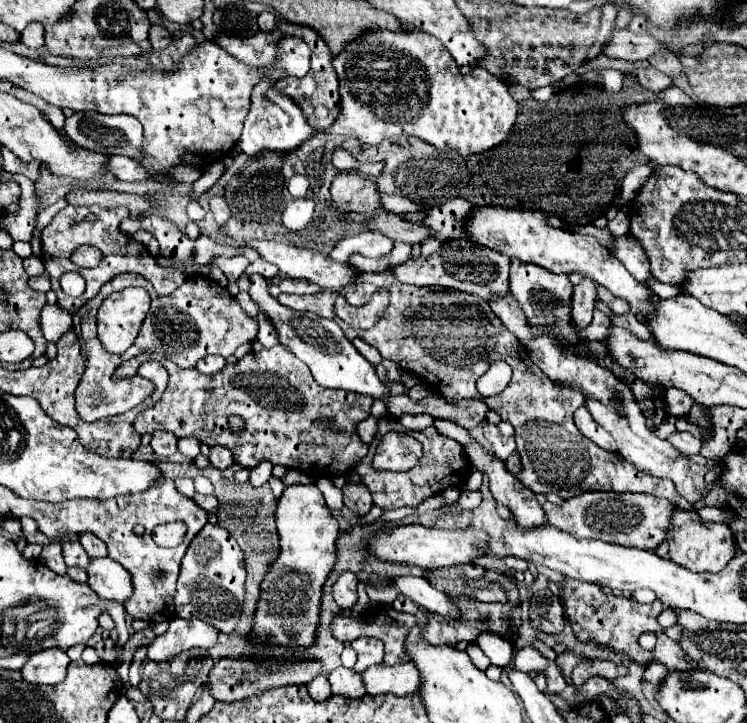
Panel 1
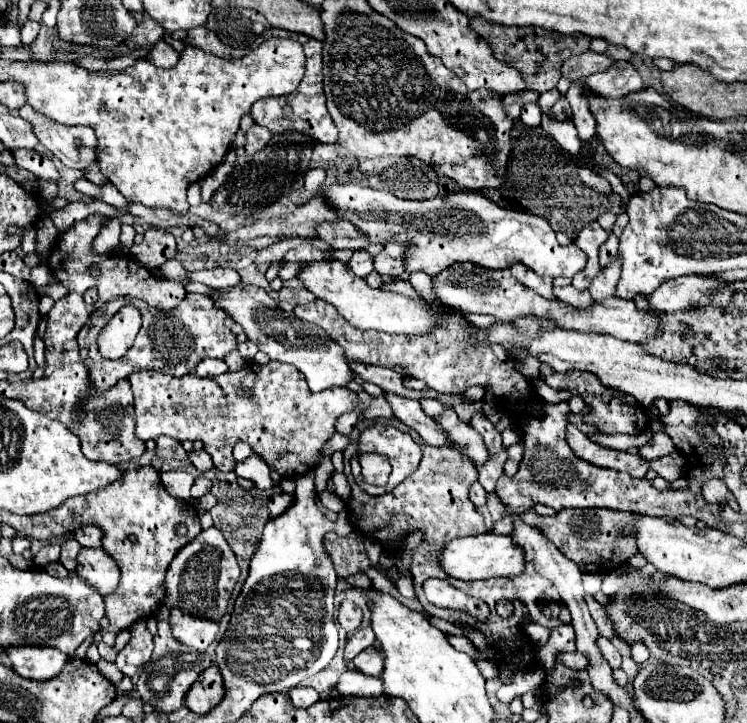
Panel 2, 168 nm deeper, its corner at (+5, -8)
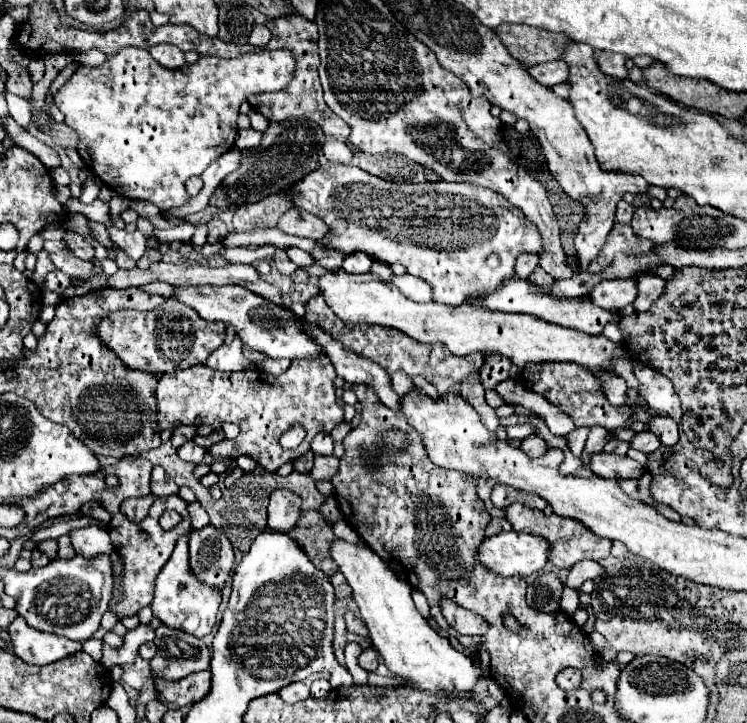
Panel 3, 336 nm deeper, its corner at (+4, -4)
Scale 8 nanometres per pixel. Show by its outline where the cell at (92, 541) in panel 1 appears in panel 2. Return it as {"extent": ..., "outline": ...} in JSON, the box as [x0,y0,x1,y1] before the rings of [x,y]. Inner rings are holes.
{"extent":[75,524,103,546],"outline":[[[85,524],[75,530],[75,540],[81,546],[101,546],[101,538],[103,538],[103,530],[93,524]]]}

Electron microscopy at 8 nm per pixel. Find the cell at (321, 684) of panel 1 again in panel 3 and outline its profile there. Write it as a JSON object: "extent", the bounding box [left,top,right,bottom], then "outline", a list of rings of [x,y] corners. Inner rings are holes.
{"extent":[278,682,310,704],"outline":[[[294,682],[290,686],[284,686],[278,694],[280,694],[282,700],[296,704],[296,702],[302,702],[302,700],[310,698],[310,688],[304,682]]]}

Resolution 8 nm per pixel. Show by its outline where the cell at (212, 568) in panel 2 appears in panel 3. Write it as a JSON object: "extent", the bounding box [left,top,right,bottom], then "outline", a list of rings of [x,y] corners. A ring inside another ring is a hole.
{"extent":[190,524,234,590],"outline":[[[212,524],[190,534],[190,570],[214,590],[222,590],[234,568],[234,548],[230,540]]]}

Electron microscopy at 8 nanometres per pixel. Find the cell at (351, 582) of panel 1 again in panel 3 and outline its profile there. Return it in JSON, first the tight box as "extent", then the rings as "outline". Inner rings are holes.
{"extent":[344,610,368,636],"outline":[[[350,610],[344,614],[344,620],[346,620],[346,628],[348,628],[348,632],[352,632],[352,634],[360,634],[360,636],[368,636],[368,634],[366,634],[366,624],[364,624],[360,618],[356,618]]]}

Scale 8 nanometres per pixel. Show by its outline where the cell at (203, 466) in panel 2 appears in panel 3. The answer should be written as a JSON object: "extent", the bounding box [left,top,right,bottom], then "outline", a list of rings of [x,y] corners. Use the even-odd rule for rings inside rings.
{"extent":[178,442,206,464],"outline":[[[186,442],[182,448],[178,448],[178,456],[180,456],[182,460],[194,462],[194,464],[202,464],[204,454],[206,454],[206,450],[200,448],[200,446],[194,444],[194,442]]]}

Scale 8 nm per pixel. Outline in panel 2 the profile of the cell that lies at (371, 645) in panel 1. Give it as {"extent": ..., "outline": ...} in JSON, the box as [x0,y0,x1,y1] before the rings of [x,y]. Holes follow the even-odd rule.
{"extent":[353,646,383,676],"outline":[[[369,646],[353,658],[353,664],[359,672],[367,676],[379,676],[383,670],[383,656],[377,652],[375,646]]]}

